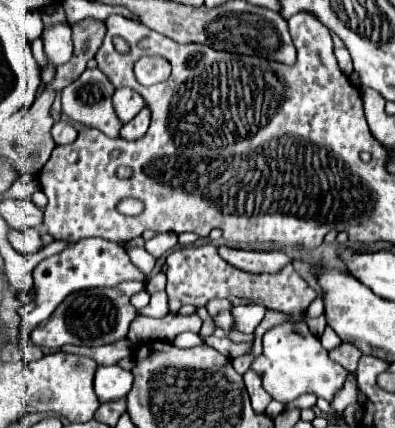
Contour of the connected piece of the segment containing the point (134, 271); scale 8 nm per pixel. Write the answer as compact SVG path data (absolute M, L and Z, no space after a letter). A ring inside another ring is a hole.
M83 238L77 242L71 242L63 252L41 260L33 270L33 280L35 280L35 288L37 288L37 294L35 294L37 308L23 322L23 328L21 328L23 344L29 342L29 330L33 326L37 326L39 322L47 320L53 314L53 310L65 300L65 296L69 296L77 290L111 288L111 286L117 286L127 280L145 280L145 276L129 260L127 252L117 242L109 242L103 238Z

